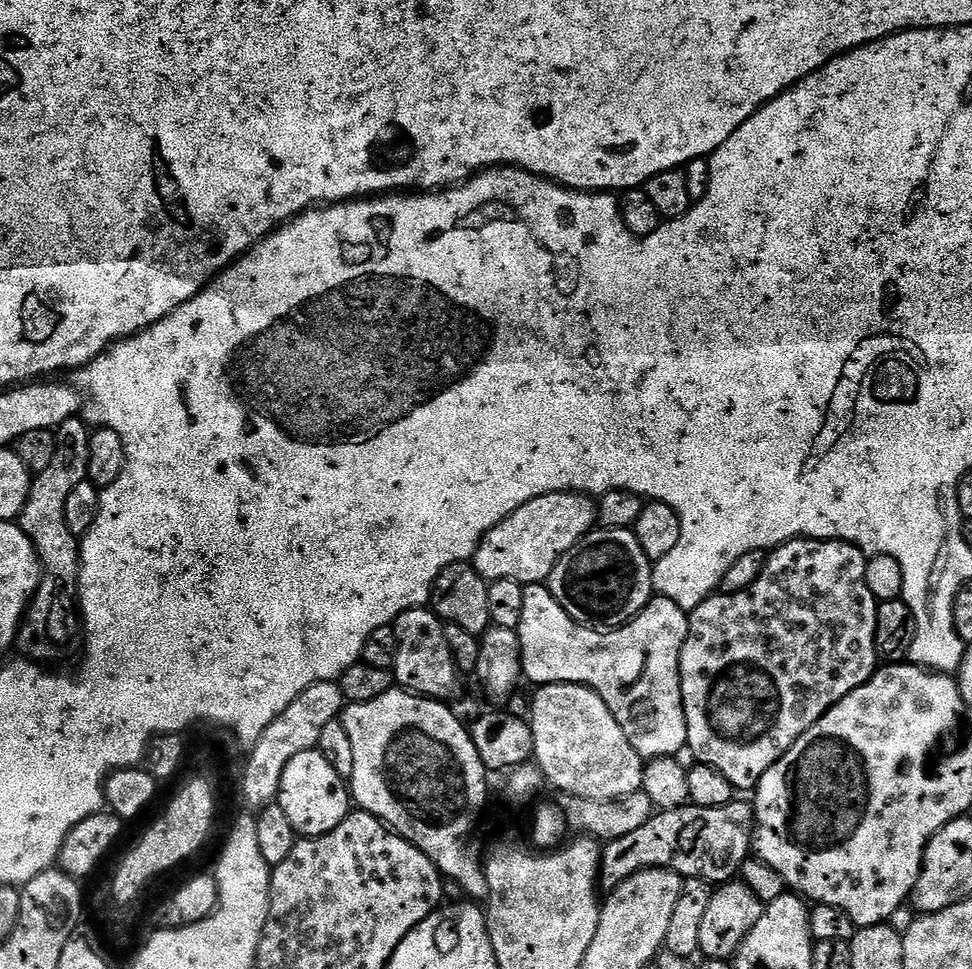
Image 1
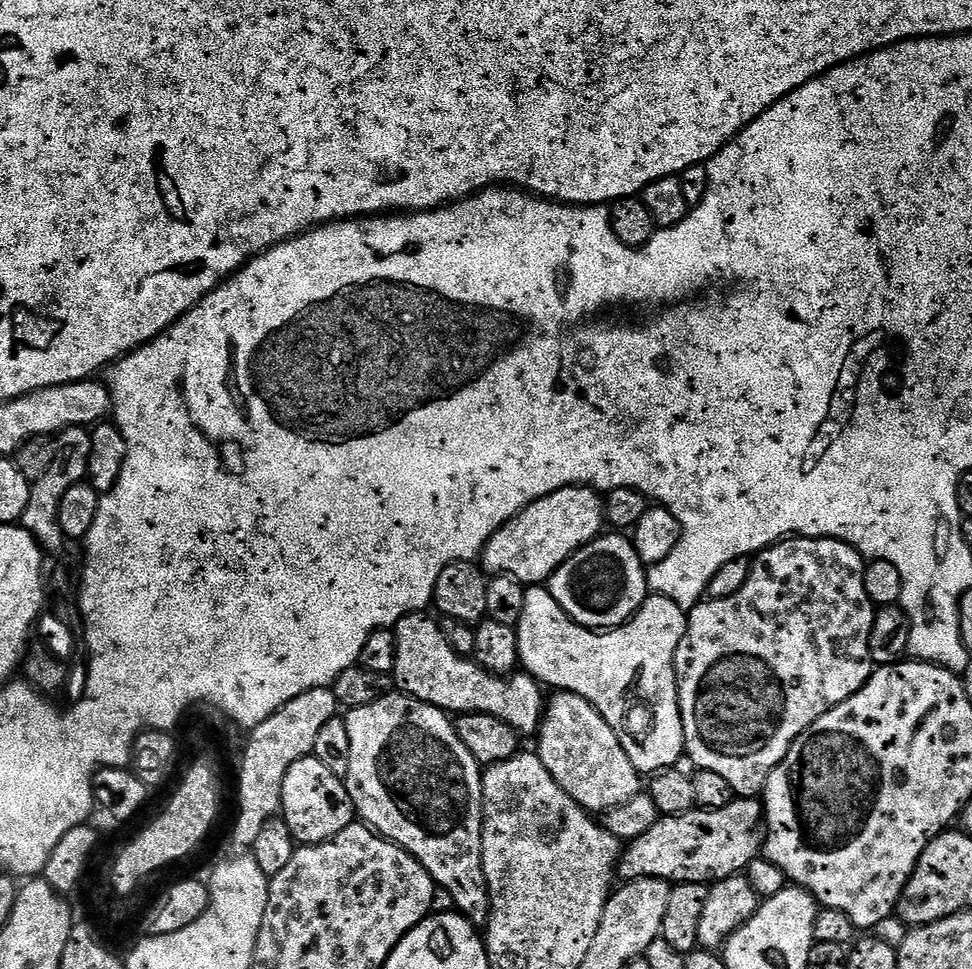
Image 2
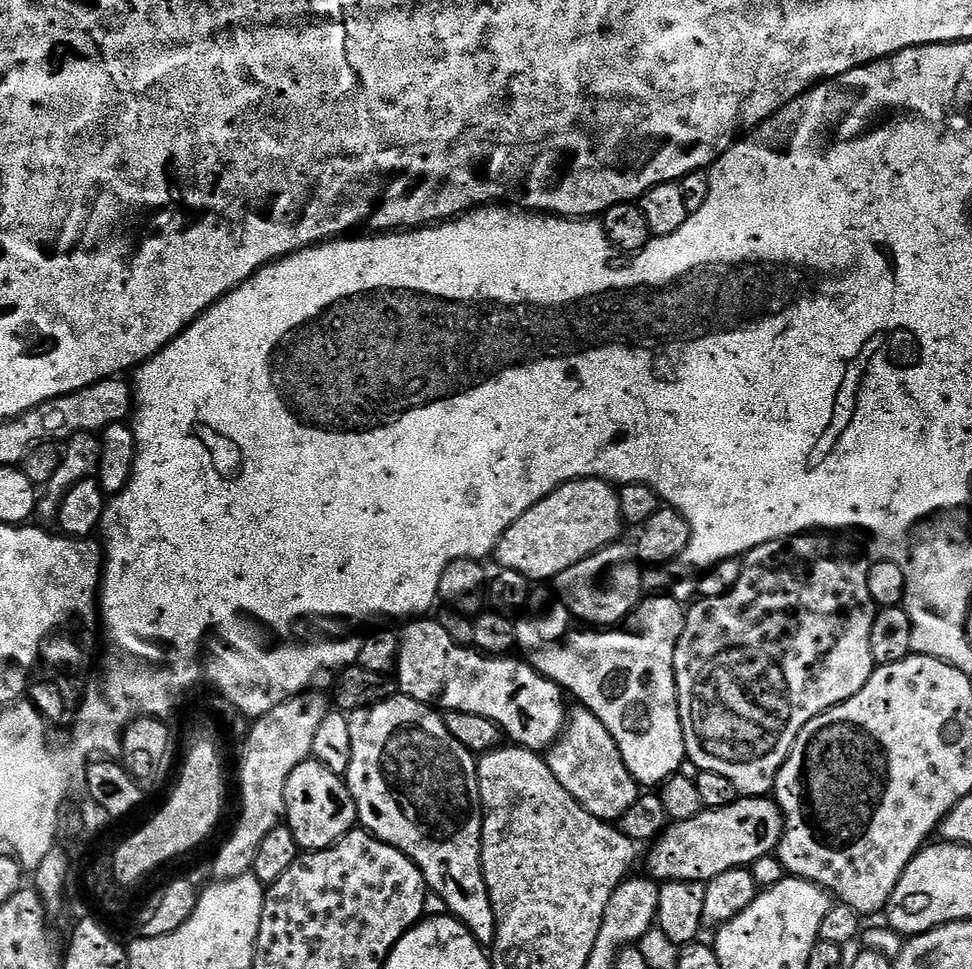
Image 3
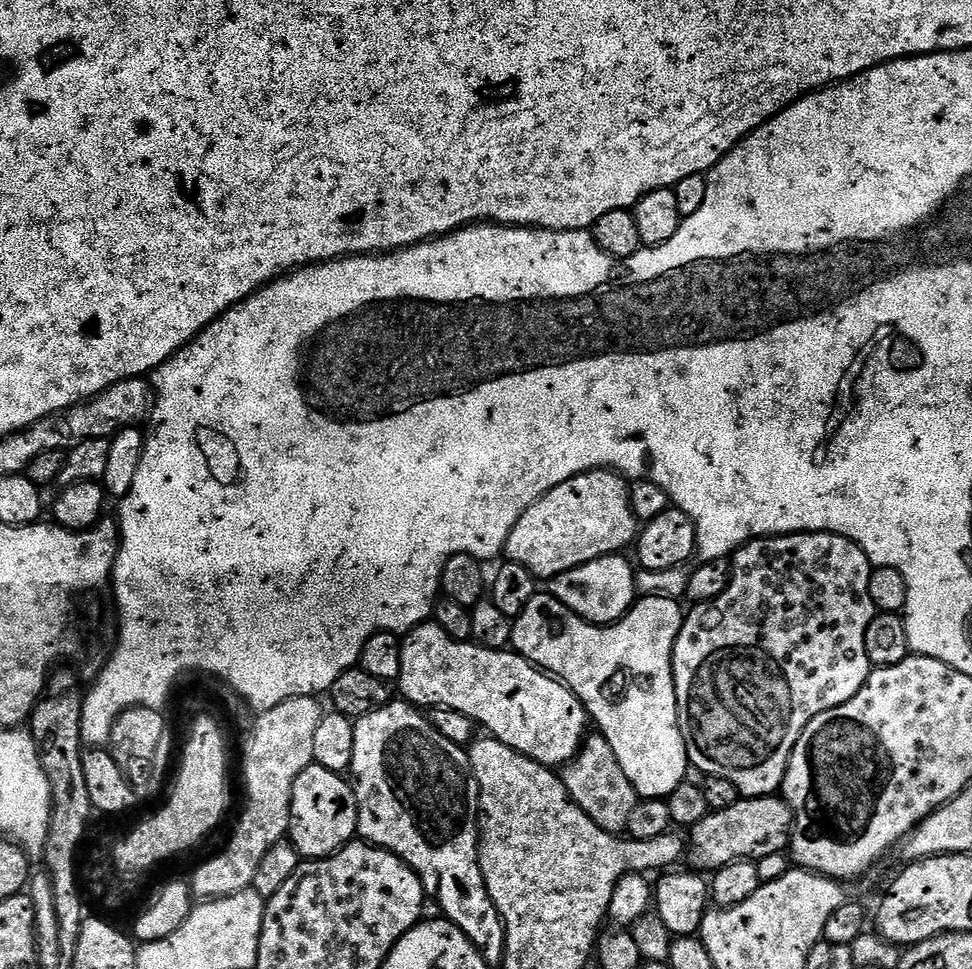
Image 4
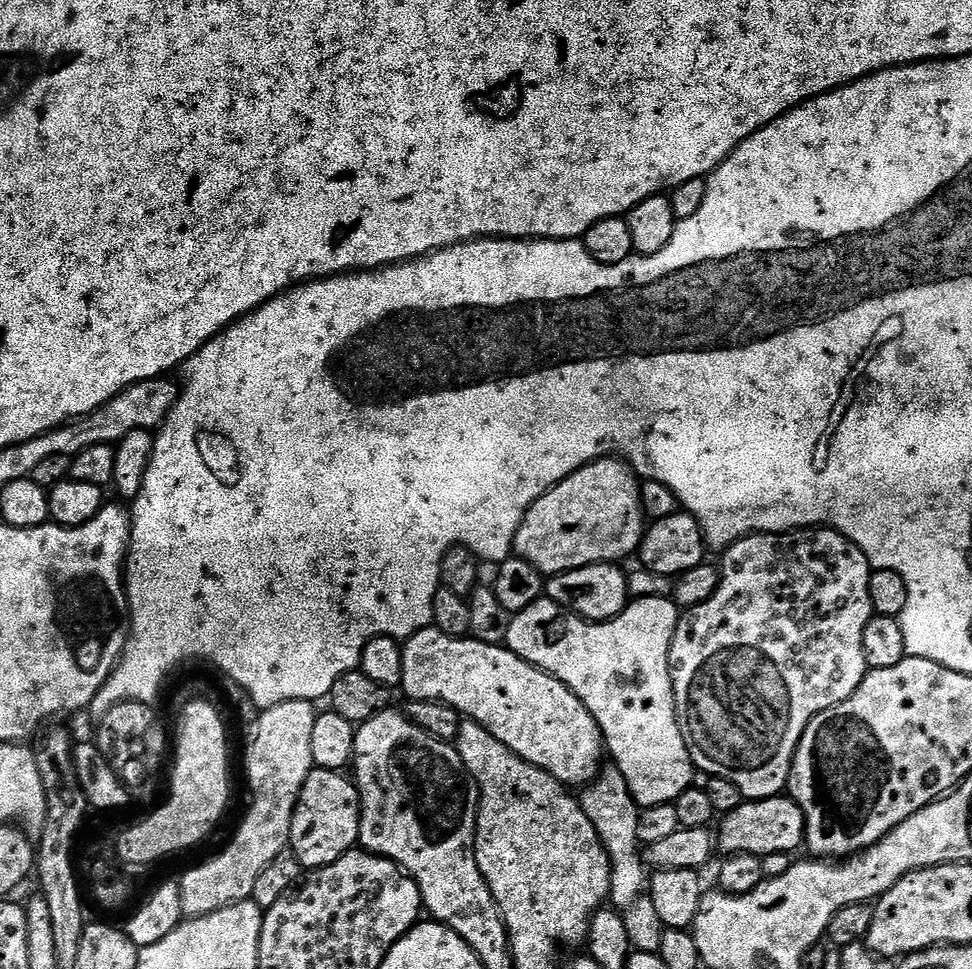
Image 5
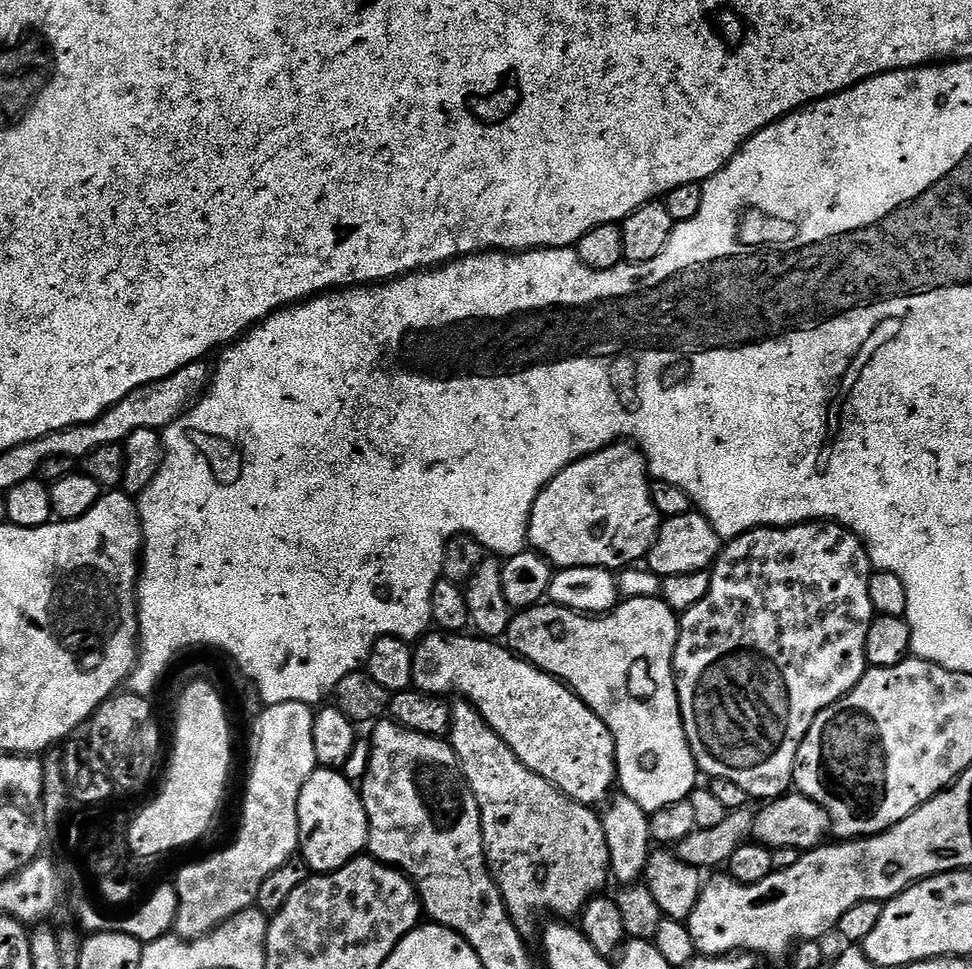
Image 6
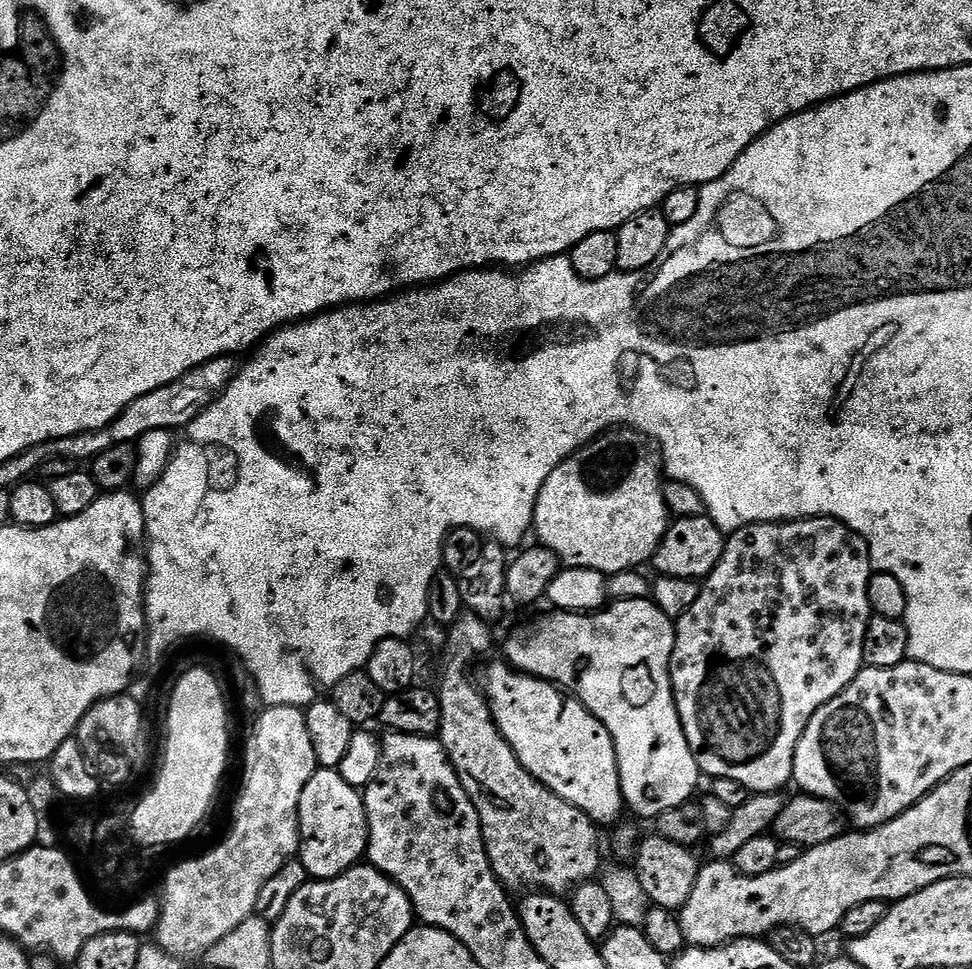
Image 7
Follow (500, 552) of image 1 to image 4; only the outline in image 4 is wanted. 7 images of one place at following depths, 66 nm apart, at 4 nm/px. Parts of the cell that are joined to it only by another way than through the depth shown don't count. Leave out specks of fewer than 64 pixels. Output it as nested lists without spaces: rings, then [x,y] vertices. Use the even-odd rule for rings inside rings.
[[[606,468],[583,472],[562,482],[562,486],[554,486],[554,490],[534,502],[534,506],[530,506],[530,510],[526,510],[522,518],[518,518],[514,530],[510,530],[510,538],[506,542],[503,555],[513,564],[526,566],[532,576],[548,582],[553,576],[574,570],[586,562],[623,553],[624,547],[627,544],[629,547],[638,535],[638,521],[630,506],[629,487],[629,481],[619,472]]]

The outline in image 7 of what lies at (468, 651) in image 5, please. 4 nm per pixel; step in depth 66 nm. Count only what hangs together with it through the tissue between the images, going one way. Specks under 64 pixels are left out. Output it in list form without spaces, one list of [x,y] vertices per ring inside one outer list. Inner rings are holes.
[[[507,662],[499,663],[490,665],[485,670],[484,677],[479,677],[478,684],[485,700],[488,701],[496,728],[514,750],[518,762],[522,762],[522,766],[535,780],[545,784],[554,794],[558,794],[558,798],[570,802],[570,806],[582,810],[597,826],[612,823],[615,825],[615,820],[626,812],[626,805],[620,789],[616,747],[610,738],[610,730],[606,730],[600,719],[590,714],[590,710],[579,700],[565,694],[556,685],[549,684],[547,680],[540,680],[537,676],[517,672]]]

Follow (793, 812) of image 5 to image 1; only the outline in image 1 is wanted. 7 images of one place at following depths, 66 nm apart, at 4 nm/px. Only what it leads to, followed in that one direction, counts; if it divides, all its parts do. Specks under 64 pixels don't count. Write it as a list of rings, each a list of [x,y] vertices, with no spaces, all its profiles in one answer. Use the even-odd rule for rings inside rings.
[[[740,798],[721,808],[703,808],[687,803],[678,810],[657,811],[639,830],[614,838],[600,853],[601,893],[612,892],[626,878],[647,868],[667,868],[685,878],[707,880],[713,886],[737,879],[738,873],[754,848],[754,808]]]

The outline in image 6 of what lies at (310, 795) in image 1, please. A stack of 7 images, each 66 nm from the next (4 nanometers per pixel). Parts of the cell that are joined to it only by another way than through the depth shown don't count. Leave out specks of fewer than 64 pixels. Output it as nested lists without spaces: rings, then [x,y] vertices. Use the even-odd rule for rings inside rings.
[[[317,767],[298,798],[299,855],[313,873],[333,872],[356,859],[368,846],[368,815],[357,785],[335,768]]]

